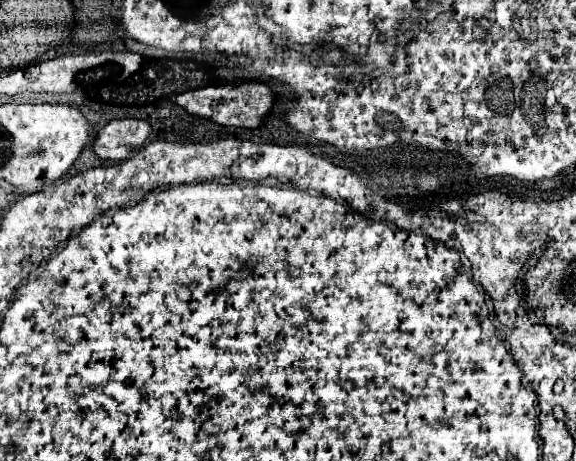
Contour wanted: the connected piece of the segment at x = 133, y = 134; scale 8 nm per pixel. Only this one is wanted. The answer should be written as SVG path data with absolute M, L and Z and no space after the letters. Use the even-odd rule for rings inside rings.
M114 119L100 129L94 141L94 153L100 159L120 161L144 147L152 133L152 125L144 119Z

